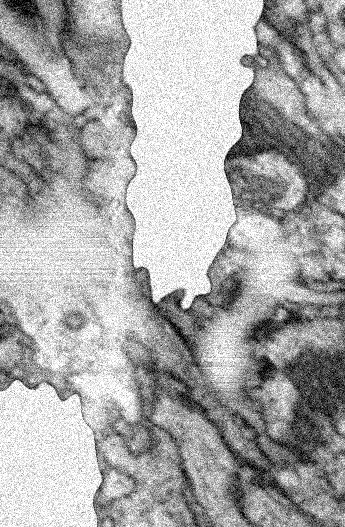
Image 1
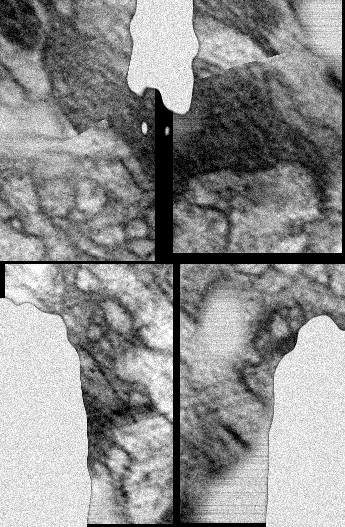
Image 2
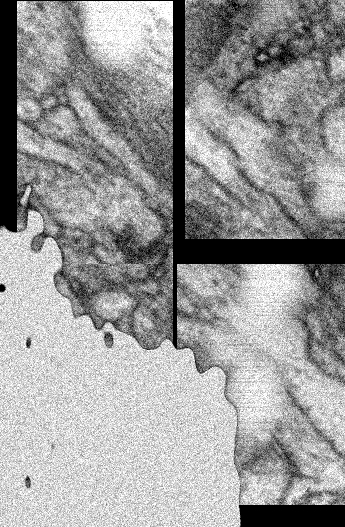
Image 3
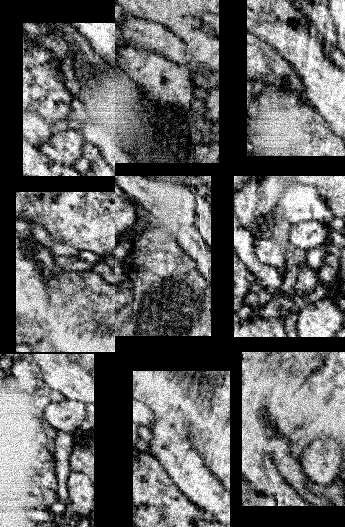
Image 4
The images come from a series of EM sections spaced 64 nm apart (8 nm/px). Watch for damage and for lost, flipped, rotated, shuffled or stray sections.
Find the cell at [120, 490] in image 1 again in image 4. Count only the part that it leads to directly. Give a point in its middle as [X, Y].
[82, 490]

